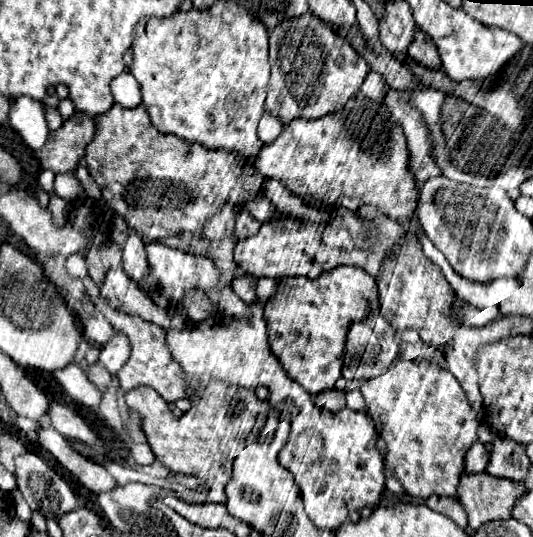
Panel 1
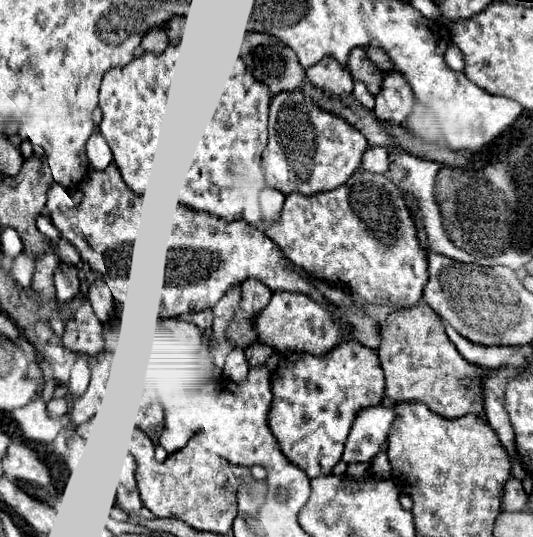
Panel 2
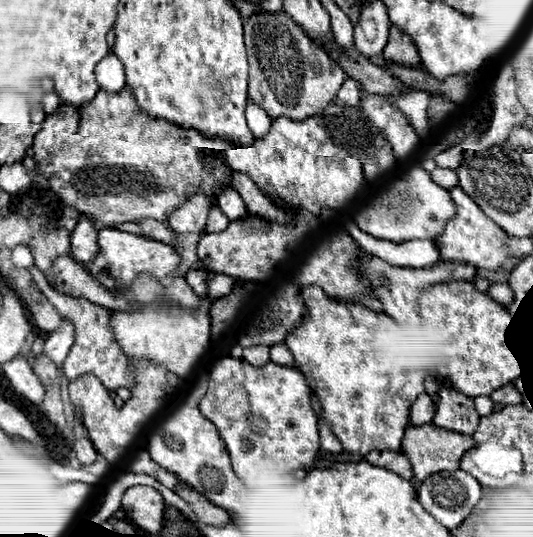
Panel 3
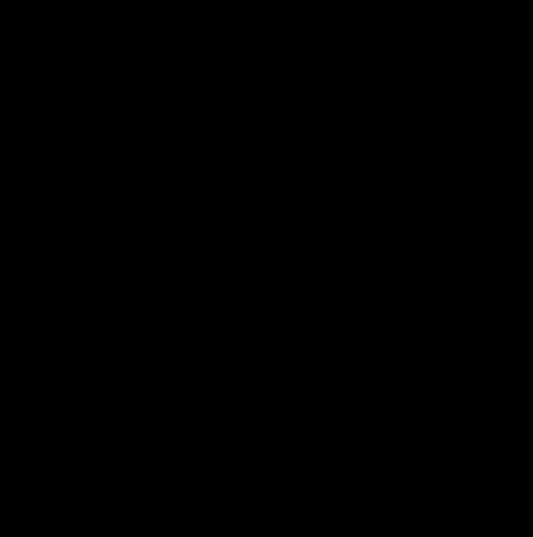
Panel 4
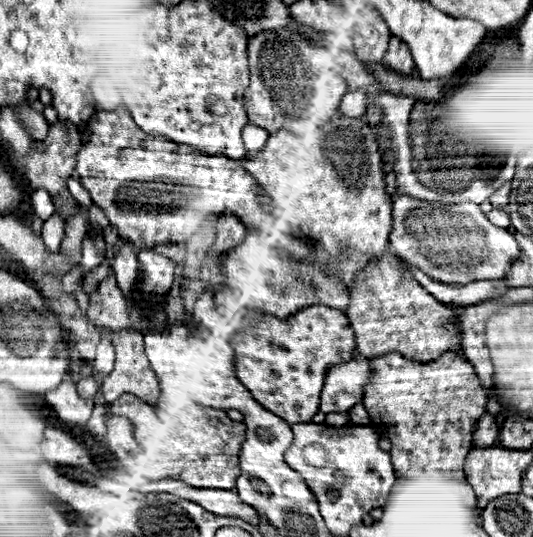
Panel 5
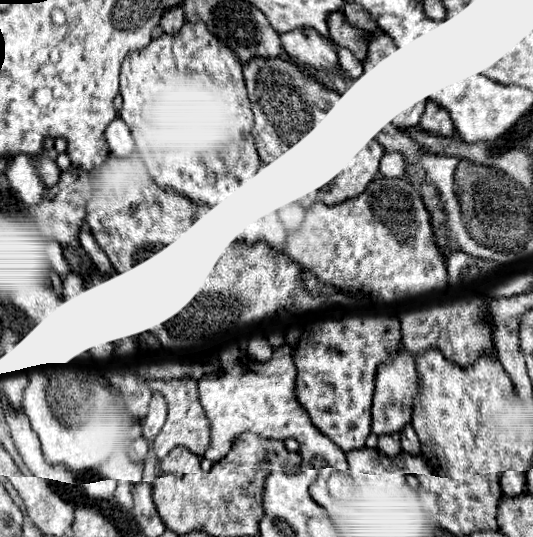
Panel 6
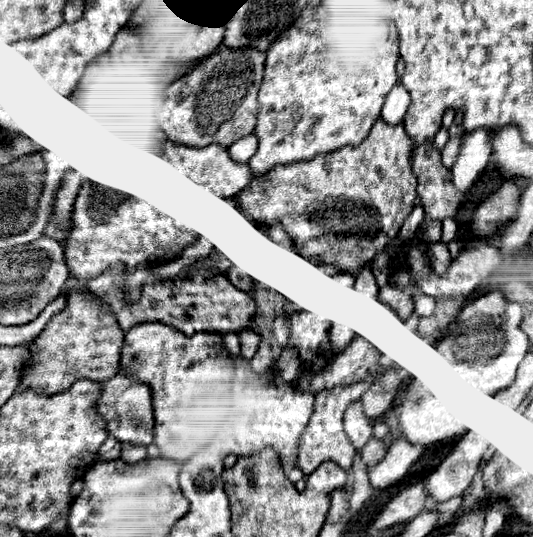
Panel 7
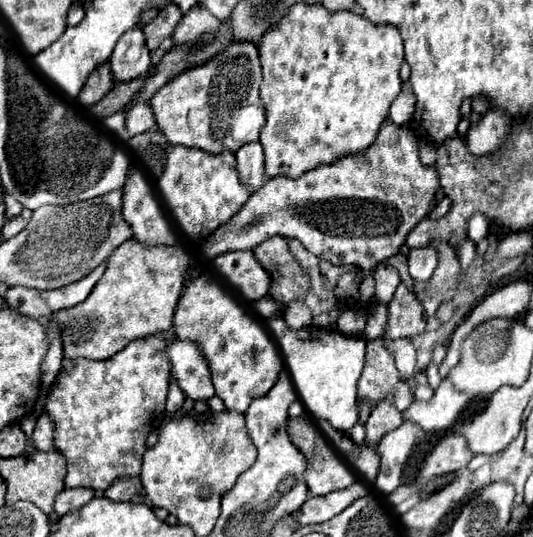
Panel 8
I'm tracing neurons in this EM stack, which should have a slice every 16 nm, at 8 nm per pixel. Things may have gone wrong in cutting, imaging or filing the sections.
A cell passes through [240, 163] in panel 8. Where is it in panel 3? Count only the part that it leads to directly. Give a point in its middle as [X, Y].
[256, 120]

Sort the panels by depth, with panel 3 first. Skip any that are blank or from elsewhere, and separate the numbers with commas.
3, 1, 7, 6, 5, 2, 8

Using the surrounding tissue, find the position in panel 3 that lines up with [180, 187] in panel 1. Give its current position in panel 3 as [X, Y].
[145, 174]

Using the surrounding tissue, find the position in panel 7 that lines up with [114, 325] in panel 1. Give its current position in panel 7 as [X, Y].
[361, 396]

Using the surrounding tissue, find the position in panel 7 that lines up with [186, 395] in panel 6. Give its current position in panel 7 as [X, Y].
[324, 407]

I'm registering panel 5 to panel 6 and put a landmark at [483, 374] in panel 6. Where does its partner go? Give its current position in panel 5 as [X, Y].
[443, 364]

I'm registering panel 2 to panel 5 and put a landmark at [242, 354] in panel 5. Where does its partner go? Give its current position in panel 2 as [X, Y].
[278, 398]

